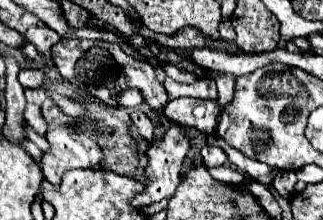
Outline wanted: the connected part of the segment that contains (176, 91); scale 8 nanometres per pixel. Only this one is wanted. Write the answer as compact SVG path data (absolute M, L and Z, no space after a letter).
M166 78L166 90L170 92L170 98L180 98L180 96L192 96L192 98L208 98L214 100L218 96L216 82L212 78L196 80L194 84L178 84L170 78Z

